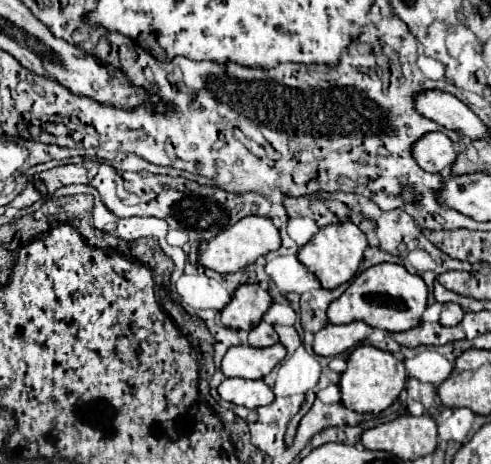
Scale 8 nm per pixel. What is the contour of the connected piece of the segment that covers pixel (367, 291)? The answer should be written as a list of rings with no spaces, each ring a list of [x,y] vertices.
[[[377,264],[369,270],[361,272],[349,288],[331,302],[327,316],[331,324],[349,324],[355,320],[363,320],[373,328],[381,328],[387,332],[403,332],[421,322],[421,314],[427,306],[427,286],[419,274],[411,274],[405,266],[399,264]]]

